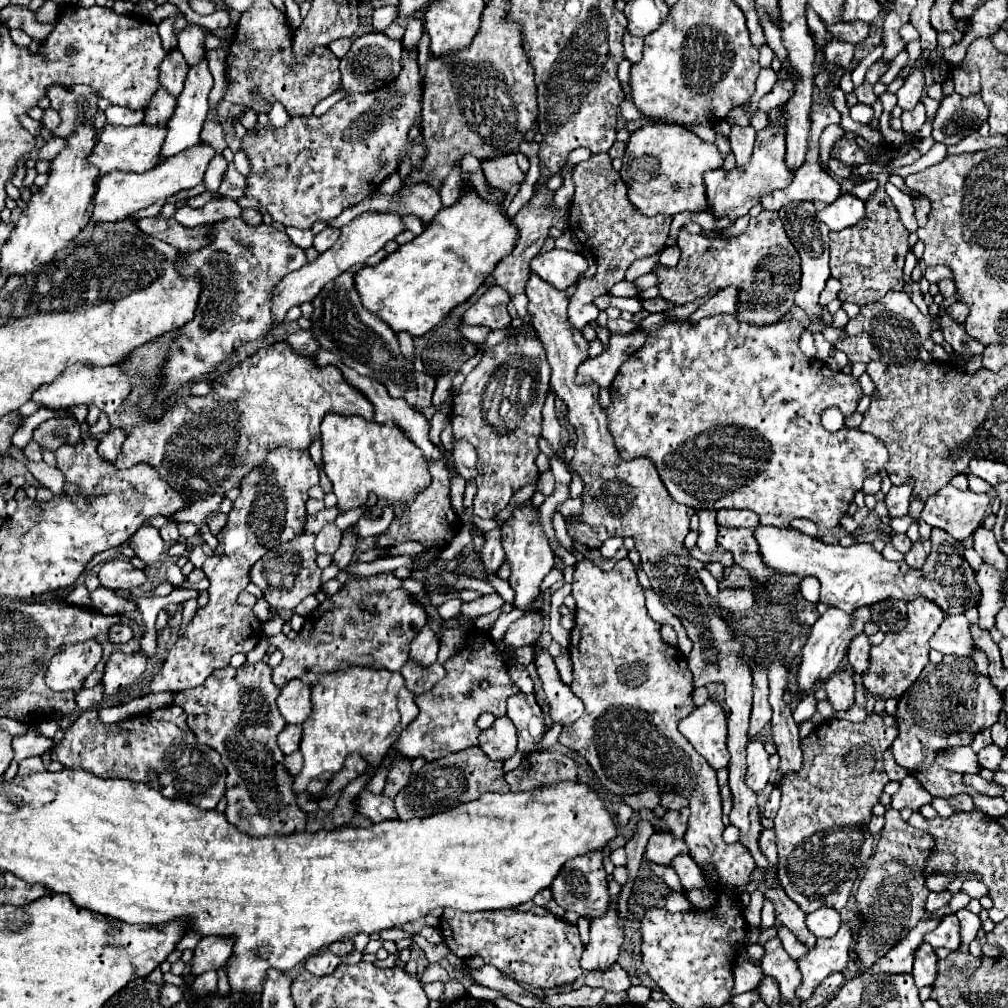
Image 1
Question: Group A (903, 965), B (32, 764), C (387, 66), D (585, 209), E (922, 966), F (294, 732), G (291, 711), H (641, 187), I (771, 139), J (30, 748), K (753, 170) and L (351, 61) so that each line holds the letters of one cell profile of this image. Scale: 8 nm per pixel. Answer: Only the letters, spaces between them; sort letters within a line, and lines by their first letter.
A
B
C L
D
E
F
G
H
I K
J

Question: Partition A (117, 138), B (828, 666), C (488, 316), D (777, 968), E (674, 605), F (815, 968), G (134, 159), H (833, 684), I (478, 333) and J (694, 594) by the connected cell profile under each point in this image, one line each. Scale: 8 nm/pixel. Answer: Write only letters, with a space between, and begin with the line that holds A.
A G
B
C
D
E J
F
H
I

